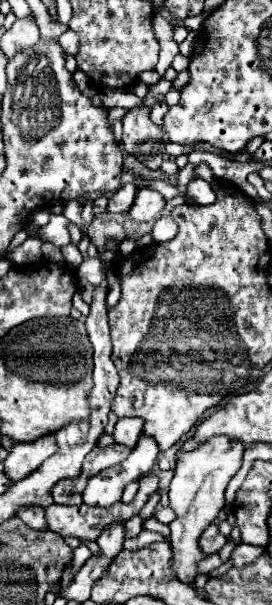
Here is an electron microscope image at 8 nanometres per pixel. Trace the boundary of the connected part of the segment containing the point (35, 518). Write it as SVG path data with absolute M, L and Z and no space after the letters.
M20 507L18 513L16 513L26 525L30 525L32 529L46 529L46 523L44 523L44 509L42 507Z

